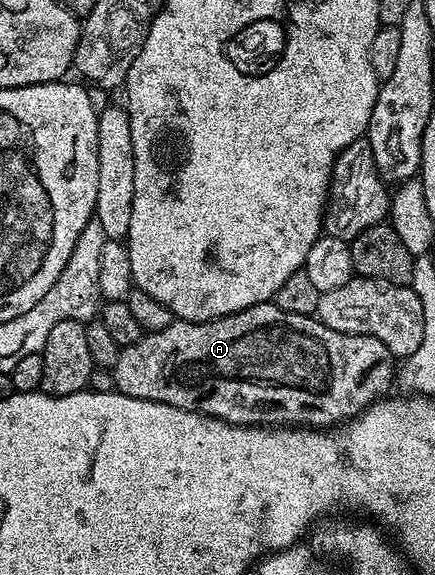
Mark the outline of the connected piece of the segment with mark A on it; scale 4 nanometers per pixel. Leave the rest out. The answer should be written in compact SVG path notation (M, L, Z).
M272 302L257 304L251 308L245 308L215 320L205 320L199 324L195 320L180 320L176 318L171 324L164 326L164 330L147 332L140 338L140 342L123 348L120 358L112 371L116 378L117 391L123 392L125 396L131 396L132 398L140 398L148 402L160 402L168 406L183 408L189 412L199 412L201 416L211 416L229 424L301 426L319 430L329 430L353 420L365 408L369 408L377 400L383 399L391 391L389 388L393 389L396 384L396 358L390 353L388 346L384 346L384 342L380 342L380 338L361 336L360 334L344 334L340 330L332 330L328 326L324 326L314 316L288 314L288 310L280 310Z

